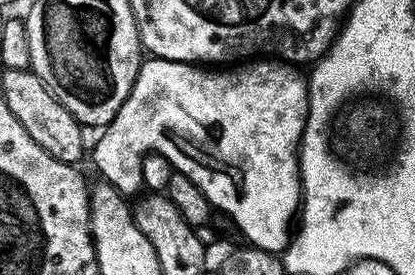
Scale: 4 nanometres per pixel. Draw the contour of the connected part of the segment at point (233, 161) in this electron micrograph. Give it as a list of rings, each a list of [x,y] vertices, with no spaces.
[[[157,58],[143,59],[140,70],[136,74],[136,82],[132,86],[132,90],[128,94],[128,98],[124,102],[124,106],[120,106],[120,110],[112,118],[110,124],[105,125],[101,129],[98,141],[93,141],[92,156],[94,152],[94,164],[98,167],[98,172],[103,181],[111,184],[121,196],[134,198],[143,191],[142,182],[142,160],[151,154],[157,154],[164,159],[177,162],[186,156],[186,144],[194,144],[198,140],[198,136],[194,132],[202,132],[202,152],[206,157],[202,160],[202,172],[206,175],[206,184],[204,180],[204,191],[209,198],[211,205],[219,213],[230,217],[234,222],[235,229],[240,233],[243,232],[247,236],[249,243],[255,248],[262,248],[264,251],[281,254],[290,246],[292,239],[292,229],[296,224],[296,217],[300,212],[302,202],[302,175],[298,169],[298,146],[302,143],[302,131],[306,125],[306,111],[308,110],[308,98],[306,97],[307,81],[304,79],[297,67],[291,66],[285,62],[279,62],[273,58],[258,58],[247,68],[242,68],[239,72],[226,72],[230,70],[211,70],[206,66],[197,64],[184,64],[181,60],[160,60]]]

